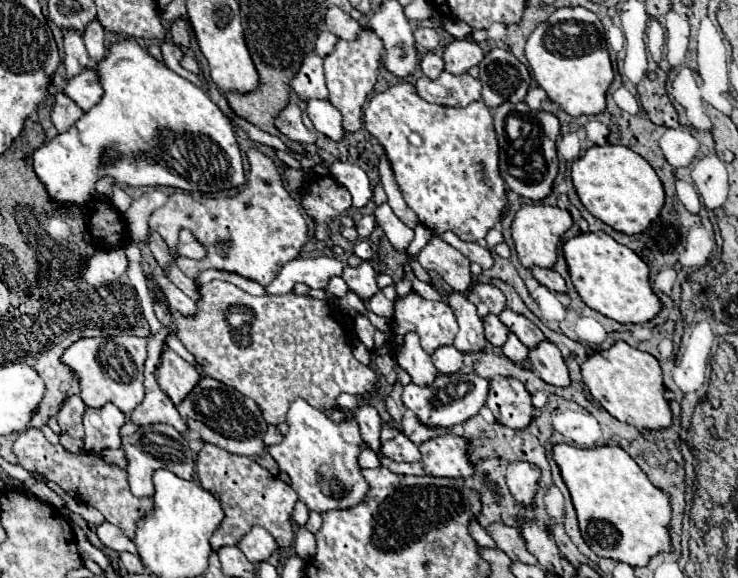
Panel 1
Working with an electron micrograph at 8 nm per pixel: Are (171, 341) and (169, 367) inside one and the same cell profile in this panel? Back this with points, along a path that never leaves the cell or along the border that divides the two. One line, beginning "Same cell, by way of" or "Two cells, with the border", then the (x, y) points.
Two cells, with the border (165, 346), (170, 348), (170, 350), (174, 350), (186, 362), (196, 366)

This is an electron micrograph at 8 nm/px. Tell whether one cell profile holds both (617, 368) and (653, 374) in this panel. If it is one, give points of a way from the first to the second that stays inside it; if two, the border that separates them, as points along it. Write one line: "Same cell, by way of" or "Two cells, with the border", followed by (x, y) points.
Same cell, by way of (636, 379)

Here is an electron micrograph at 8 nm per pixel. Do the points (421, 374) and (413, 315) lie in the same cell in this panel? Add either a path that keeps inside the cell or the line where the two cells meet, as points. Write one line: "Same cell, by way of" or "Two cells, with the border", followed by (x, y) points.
Two cells, with the border (394, 347), (398, 347), (402, 343), (402, 338), (406, 335), (406, 332), (414, 331), (418, 333), (422, 348), (424, 348), (424, 350), (431, 355)

